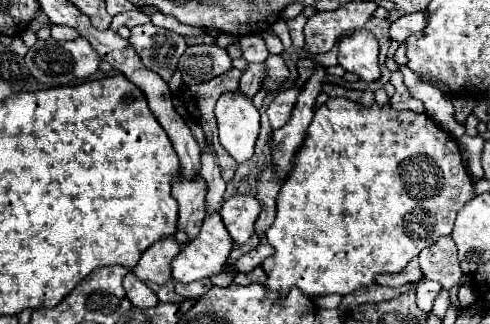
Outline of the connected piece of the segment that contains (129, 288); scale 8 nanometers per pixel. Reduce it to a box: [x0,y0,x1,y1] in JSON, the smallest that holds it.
[123,272,159,308]

